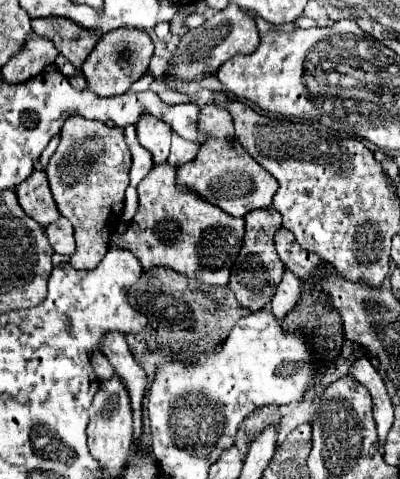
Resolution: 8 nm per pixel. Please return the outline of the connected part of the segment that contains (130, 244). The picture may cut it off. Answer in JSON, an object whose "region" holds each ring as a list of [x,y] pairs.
{"region":[[[158,164],[150,170],[138,184],[136,216],[126,232],[114,232],[110,236],[110,246],[132,252],[146,272],[154,266],[166,266],[208,286],[226,286],[230,268],[242,246],[244,220],[220,212],[218,206],[208,206],[192,190],[176,188],[174,176],[174,166],[170,164]]]}

